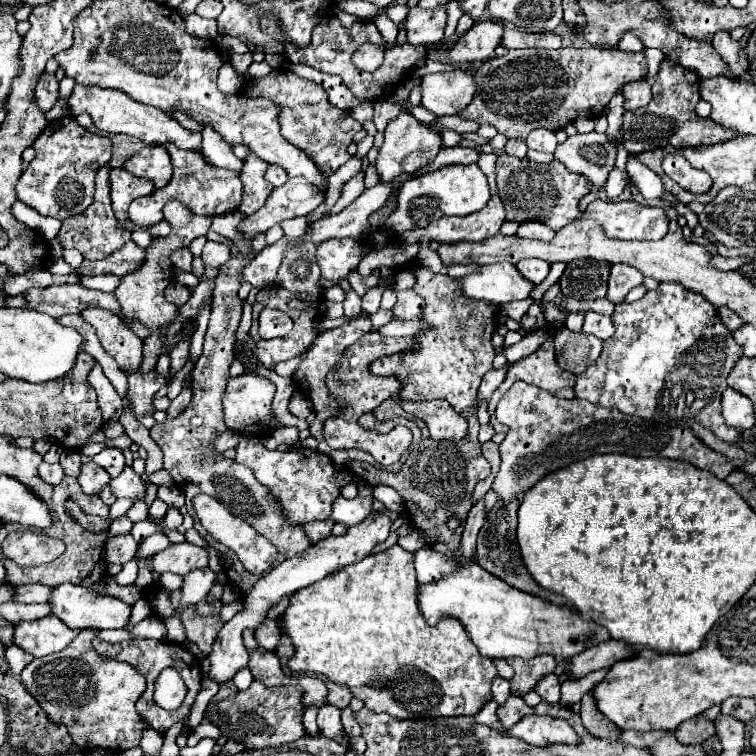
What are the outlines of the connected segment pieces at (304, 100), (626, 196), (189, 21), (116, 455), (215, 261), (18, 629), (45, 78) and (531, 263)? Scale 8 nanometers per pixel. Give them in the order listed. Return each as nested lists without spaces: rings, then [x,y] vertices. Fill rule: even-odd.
[[[272,70],[264,78],[246,80],[244,88],[238,92],[238,96],[240,98],[262,96],[280,104],[279,122],[282,136],[290,144],[304,150],[326,176],[336,172],[350,158],[346,148],[352,142],[354,134],[362,128],[362,124],[358,124],[350,116],[350,112],[336,108],[328,100],[328,96],[320,84],[304,80],[286,70]]]
[[[628,184],[628,186],[626,186],[626,190],[618,196],[618,200],[634,200],[634,202],[638,202],[638,204],[642,204],[642,206],[646,206],[646,204],[648,204],[648,200],[646,200],[646,198],[642,198],[642,194],[636,190],[636,186],[634,186],[634,184]]]
[[[190,14],[184,18],[186,24],[186,32],[198,38],[206,38],[206,40],[214,40],[218,36],[216,32],[216,22],[208,20],[208,18],[200,18],[198,14]]]
[[[104,448],[100,454],[92,458],[98,466],[102,466],[112,478],[116,478],[124,468],[124,456],[118,448]]]
[[[206,242],[204,250],[202,250],[202,260],[206,266],[212,266],[212,268],[220,268],[224,266],[228,260],[230,260],[230,250],[220,244],[220,242]]]
[[[44,616],[32,622],[18,622],[14,626],[14,644],[34,658],[42,658],[64,650],[78,632],[66,628],[58,616]]]
[[[42,74],[36,86],[36,102],[38,108],[48,114],[50,108],[56,104],[58,100],[58,80],[54,78],[54,74]]]
[[[528,258],[528,260],[518,262],[516,268],[522,272],[522,276],[526,276],[526,280],[534,280],[534,284],[540,284],[550,272],[550,262],[538,260],[538,258]]]

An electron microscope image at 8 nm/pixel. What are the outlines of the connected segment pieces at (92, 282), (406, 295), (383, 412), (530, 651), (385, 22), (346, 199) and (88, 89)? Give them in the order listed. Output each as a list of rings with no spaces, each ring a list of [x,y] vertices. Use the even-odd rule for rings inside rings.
[[[74,272],[84,288],[94,288],[102,292],[114,292],[118,288],[120,278],[114,274],[100,274],[100,276],[82,276],[80,272]]]
[[[412,290],[400,292],[398,294],[398,302],[392,308],[394,312],[394,320],[398,322],[408,322],[408,320],[416,320],[422,312],[422,298],[418,294],[414,294]]]
[[[393,399],[383,401],[380,406],[374,409],[373,414],[378,421],[385,421],[396,416],[402,416],[408,419],[411,418],[406,417],[406,412],[403,410],[400,403],[395,400],[393,401]]]
[[[476,562],[466,564],[460,572],[448,576],[448,580],[440,580],[438,584],[420,584],[418,598],[428,624],[436,624],[442,616],[458,618],[480,654],[490,658],[516,656],[530,660],[540,654],[550,654],[570,660],[588,646],[608,640],[608,634],[600,634],[598,628],[568,606],[558,606],[540,596],[512,588],[504,580],[490,576],[490,572],[480,568]],[[494,606],[508,606],[508,610],[504,612],[504,608]]]
[[[380,14],[380,16],[376,16],[374,24],[378,26],[378,30],[380,30],[380,34],[384,36],[384,40],[386,40],[386,42],[390,42],[390,44],[394,44],[394,42],[396,42],[398,26],[396,26],[392,20],[388,20],[384,14]]]
[[[360,170],[356,176],[352,176],[352,178],[346,182],[346,186],[344,186],[344,190],[342,190],[340,200],[334,204],[334,208],[332,208],[328,214],[340,212],[342,208],[346,208],[346,204],[354,202],[362,192],[364,192],[364,170]]]
[[[76,84],[72,94],[70,94],[68,104],[72,108],[72,116],[76,116],[80,112],[88,112],[92,116],[92,122],[94,122],[94,126],[98,130],[128,134],[128,136],[140,138],[140,140],[144,140],[148,144],[172,142],[178,148],[202,150],[202,146],[200,146],[202,134],[200,132],[186,130],[172,116],[166,116],[164,112],[158,112],[158,108],[154,108],[154,106],[146,106],[146,104],[140,104],[140,102],[132,100],[124,92],[118,92],[118,90],[100,90],[98,86],[80,86],[80,84]]]

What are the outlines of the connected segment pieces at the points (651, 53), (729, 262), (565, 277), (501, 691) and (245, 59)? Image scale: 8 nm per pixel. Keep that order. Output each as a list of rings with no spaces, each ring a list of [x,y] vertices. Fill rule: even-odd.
[[[646,48],[644,54],[646,54],[646,60],[648,60],[648,76],[646,78],[652,78],[658,72],[658,66],[664,60],[664,54],[658,52],[658,49],[655,48]]]
[[[716,256],[716,258],[712,258],[712,266],[716,266],[718,270],[738,270],[748,260],[750,258],[722,258],[722,256]]]
[[[572,260],[560,278],[562,296],[576,300],[604,298],[608,290],[610,268],[612,264],[598,260]]]
[[[496,676],[492,680],[492,688],[490,690],[492,690],[492,700],[496,704],[504,704],[506,698],[510,696],[510,682],[504,680],[504,678],[500,678],[500,676]]]
[[[252,52],[246,54],[232,54],[230,56],[230,64],[238,74],[244,74],[248,70],[248,66],[252,64]]]

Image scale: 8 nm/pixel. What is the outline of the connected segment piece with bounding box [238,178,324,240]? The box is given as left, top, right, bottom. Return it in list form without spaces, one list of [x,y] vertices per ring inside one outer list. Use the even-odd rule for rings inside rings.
[[[290,178],[284,186],[274,188],[270,194],[270,200],[260,208],[256,214],[244,218],[238,224],[238,232],[244,240],[250,240],[258,232],[266,232],[274,224],[280,224],[286,218],[298,218],[312,212],[320,202],[324,200],[324,194],[314,188],[308,180],[302,178]]]

